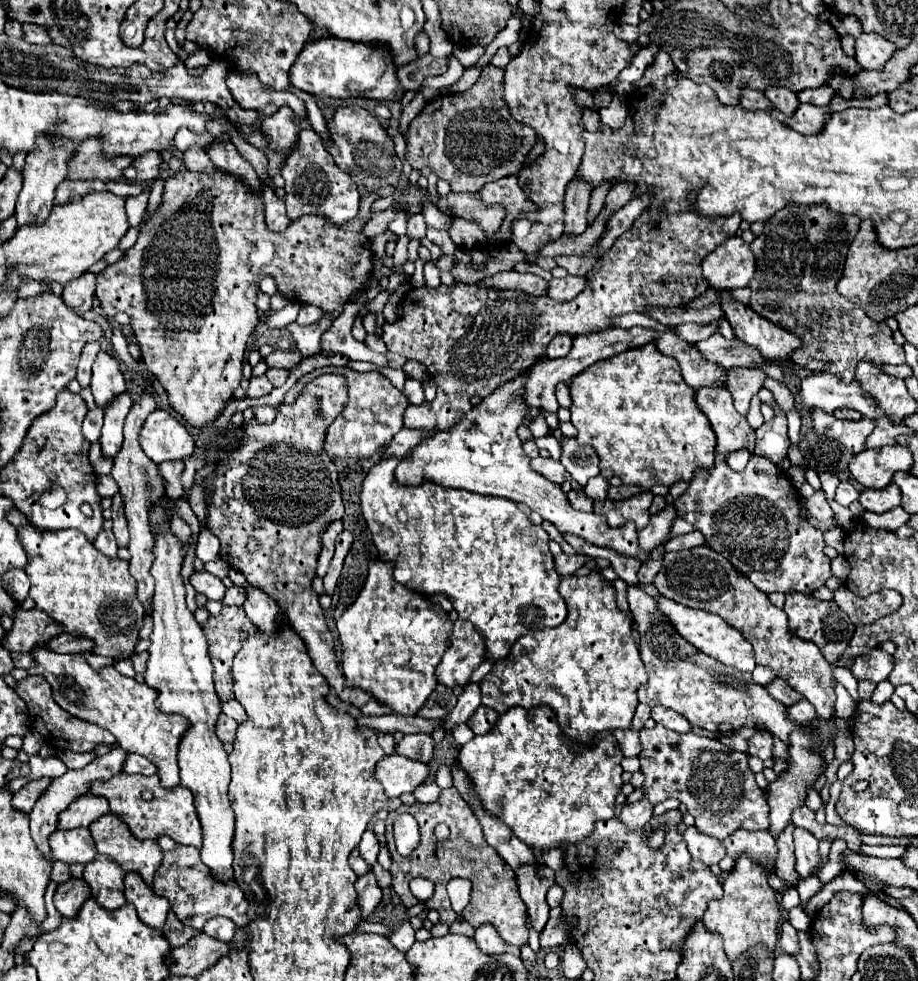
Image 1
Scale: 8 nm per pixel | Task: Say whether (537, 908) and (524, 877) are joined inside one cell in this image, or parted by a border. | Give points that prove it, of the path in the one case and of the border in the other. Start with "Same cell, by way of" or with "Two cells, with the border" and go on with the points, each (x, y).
Same cell, by way of (528, 894)

